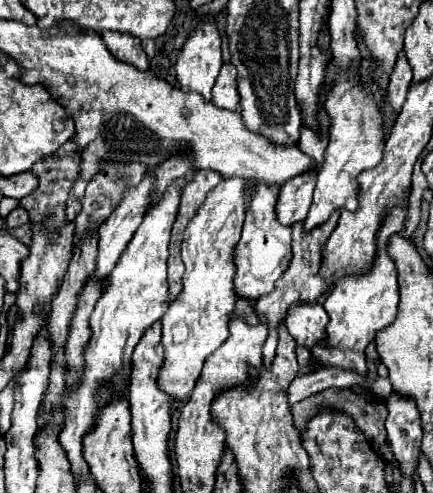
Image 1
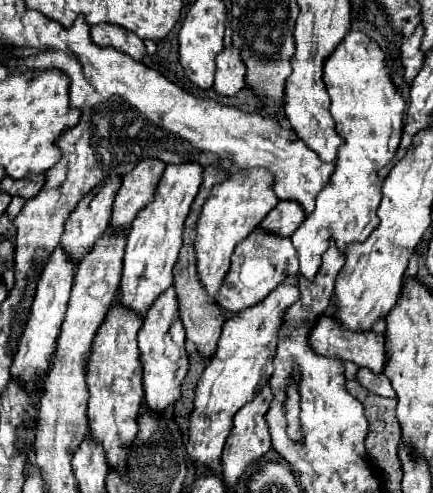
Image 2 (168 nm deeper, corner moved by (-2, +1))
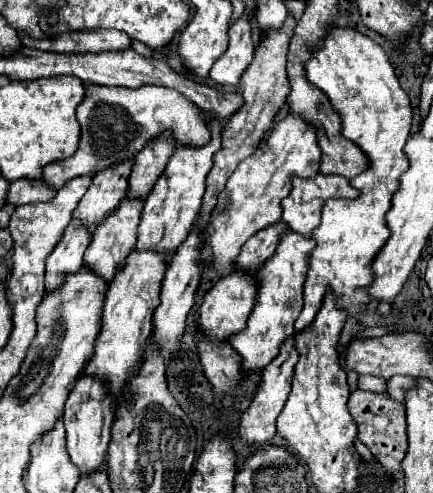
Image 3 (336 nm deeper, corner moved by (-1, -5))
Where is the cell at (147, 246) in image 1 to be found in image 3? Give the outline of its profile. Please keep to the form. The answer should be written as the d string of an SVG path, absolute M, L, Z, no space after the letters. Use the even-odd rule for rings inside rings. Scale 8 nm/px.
M217 120L209 122L211 140L205 146L179 146L175 154L169 158L165 172L155 182L149 192L139 224L139 240L137 250L159 250L159 252L175 252L177 246L187 238L191 226L197 220L201 198L205 194L205 178L213 168L213 154L221 150L221 132L223 126Z

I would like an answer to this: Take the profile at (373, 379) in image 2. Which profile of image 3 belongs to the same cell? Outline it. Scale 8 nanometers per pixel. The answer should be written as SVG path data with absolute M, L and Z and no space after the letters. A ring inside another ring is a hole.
M393 376L387 380L387 394L391 394L391 398L397 398L397 402L403 402L405 392L411 390L415 384L417 380L411 376Z

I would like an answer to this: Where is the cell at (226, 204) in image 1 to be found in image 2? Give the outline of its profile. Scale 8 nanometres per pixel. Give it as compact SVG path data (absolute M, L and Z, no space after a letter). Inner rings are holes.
M246 172L246 176L226 178L222 184L216 184L212 188L210 198L202 206L194 240L198 280L212 300L216 298L216 292L230 270L230 254L234 246L264 220L264 216L276 206L276 202L278 198L274 196L274 192L270 192L268 172Z

